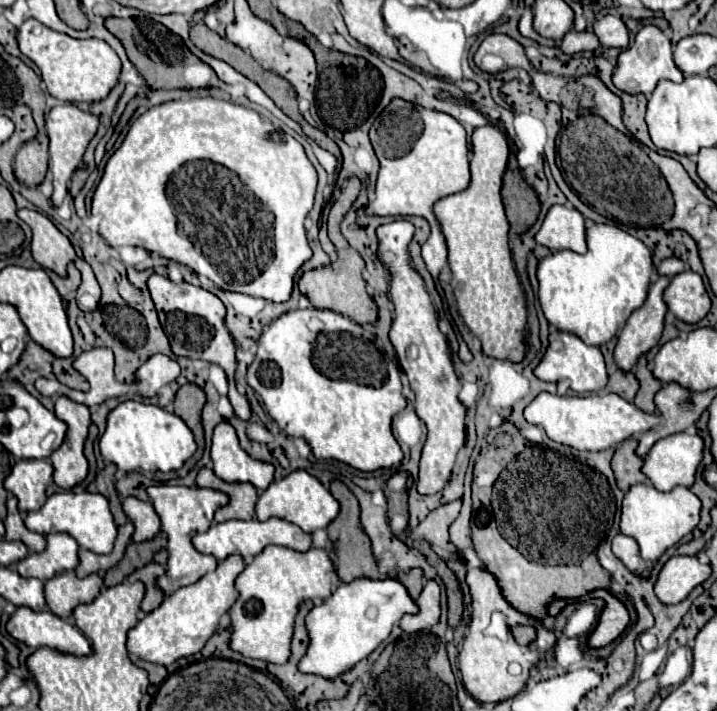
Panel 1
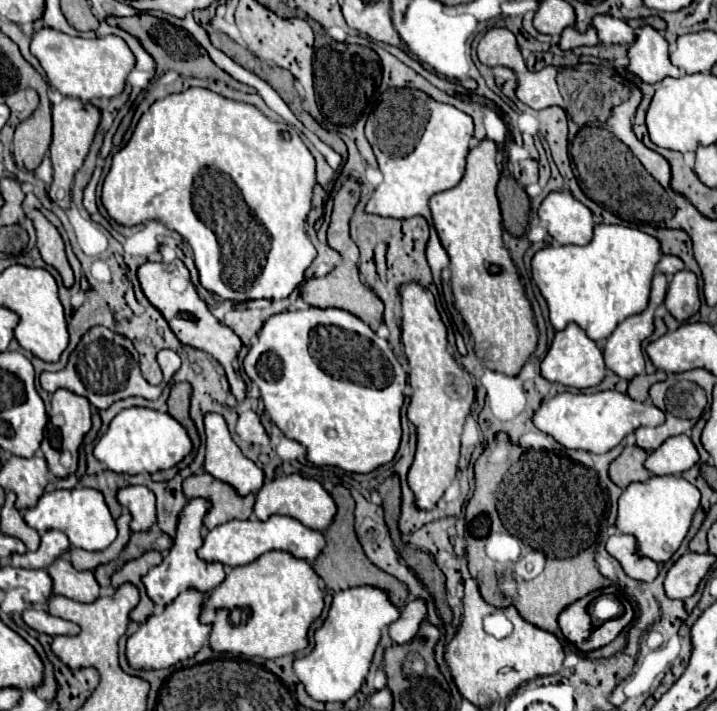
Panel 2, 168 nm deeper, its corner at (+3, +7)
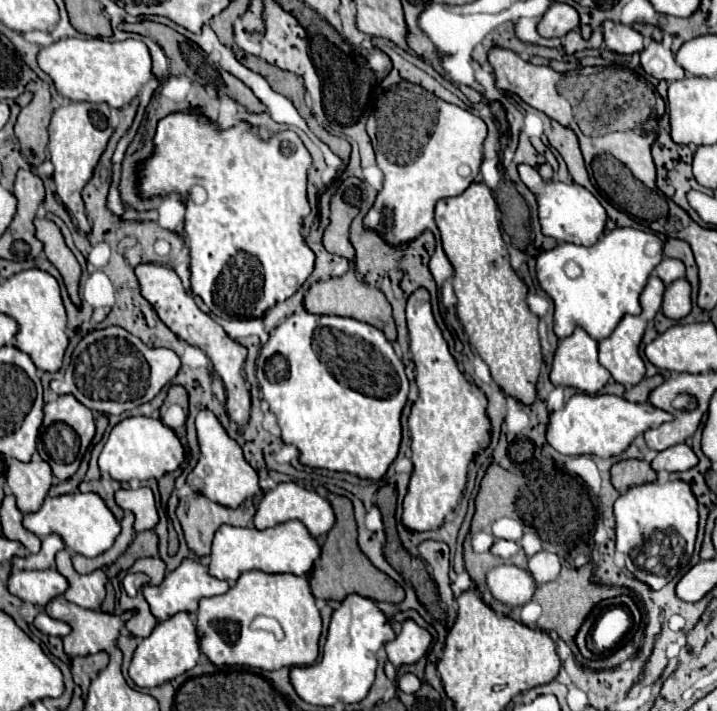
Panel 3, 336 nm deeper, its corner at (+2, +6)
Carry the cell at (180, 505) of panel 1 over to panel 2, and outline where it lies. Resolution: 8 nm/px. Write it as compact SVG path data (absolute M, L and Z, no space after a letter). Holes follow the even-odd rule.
M206 498L186 500L186 504L180 510L178 520L176 520L176 536L174 536L174 544L172 544L168 556L162 560L162 564L154 566L142 578L148 596L154 600L154 604L158 608L164 608L180 592L184 592L188 588L198 588L202 592L208 592L224 580L226 574L224 574L224 566L220 562L206 562L206 560L200 560L196 554L196 548L200 548L200 544L202 544L202 520L208 510L210 510L210 502Z

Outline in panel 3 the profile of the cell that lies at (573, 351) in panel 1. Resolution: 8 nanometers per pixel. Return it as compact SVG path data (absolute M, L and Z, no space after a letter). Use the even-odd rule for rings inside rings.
M575 329L573 335L559 341L551 369L553 385L597 393L609 377L611 373L597 359L597 341L583 329Z

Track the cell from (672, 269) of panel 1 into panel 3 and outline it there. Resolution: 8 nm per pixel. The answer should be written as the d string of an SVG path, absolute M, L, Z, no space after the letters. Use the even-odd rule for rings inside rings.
M665 257L665 259L655 267L655 273L657 273L657 277L659 277L665 285L671 285L673 281L685 277L685 265L683 265L681 261L677 261L677 259Z

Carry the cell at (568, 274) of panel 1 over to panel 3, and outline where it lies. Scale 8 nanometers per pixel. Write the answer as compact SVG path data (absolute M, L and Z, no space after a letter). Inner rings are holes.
M633 227L613 229L611 233L605 233L591 247L581 247L575 243L561 243L555 249L543 251L537 257L537 281L539 281L541 289L545 293L549 293L555 303L555 335L559 339L569 337L575 331L575 327L579 325L595 341L609 337L615 331L617 323L623 319L623 315L641 313L639 295L641 295L651 271L659 265L661 259L663 259L663 241L653 233L645 233L645 231L639 231Z

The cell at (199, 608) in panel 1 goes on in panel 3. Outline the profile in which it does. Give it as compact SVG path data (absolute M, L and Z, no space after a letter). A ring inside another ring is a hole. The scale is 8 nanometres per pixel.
M177 613L169 621L159 623L149 637L141 639L129 667L129 677L135 681L137 687L145 687L145 689L157 687L193 669L197 665L199 655L201 651L199 651L195 623L187 613Z

